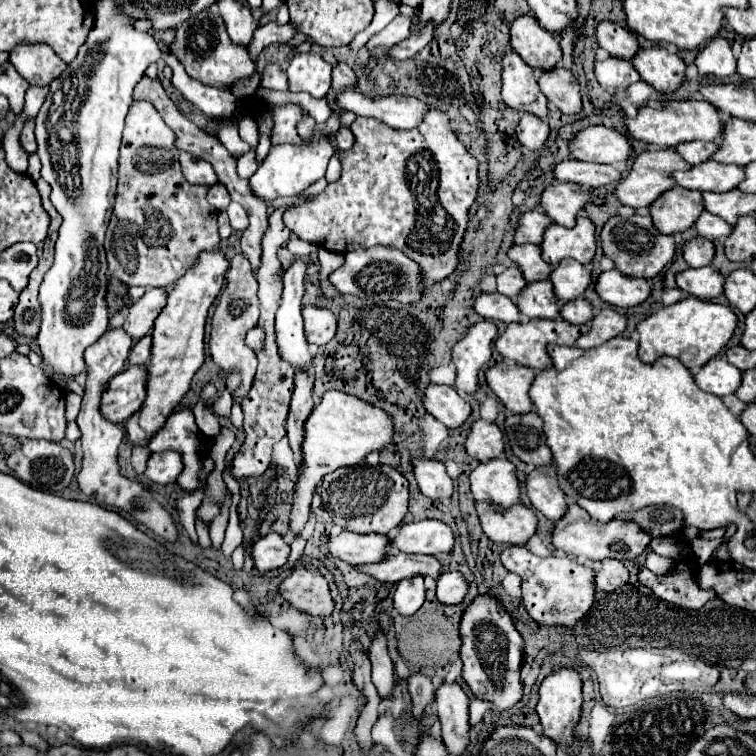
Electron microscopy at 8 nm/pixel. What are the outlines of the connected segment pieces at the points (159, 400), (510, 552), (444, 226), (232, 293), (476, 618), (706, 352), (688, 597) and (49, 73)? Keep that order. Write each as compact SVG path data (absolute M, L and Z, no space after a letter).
M222 250L200 252L194 266L174 282L174 290L168 294L168 304L156 318L152 330L152 360L148 368L148 394L144 406L126 420L126 434L134 446L144 446L190 390L192 376L204 362L204 324L208 308L220 294L226 270L228 260Z
M508 546L502 550L500 560L506 570L522 578L522 602L530 618L540 624L574 626L592 606L594 600L594 570L578 564L568 556L540 558L524 546Z
M430 108L420 126L412 130L394 130L376 122L374 118L356 118L350 126L356 136L354 146L348 152L340 152L342 176L338 182L328 184L322 194L312 202L284 212L284 224L302 240L308 240L330 252L344 254L358 248L398 248L420 266L422 282L440 282L456 270L458 246L462 242L468 208L478 192L478 162L470 156L464 144L450 130L448 116Z
M236 254L230 262L230 270L226 272L226 284L222 288L222 294L218 298L218 304L214 308L214 316L212 316L212 334L210 334L210 356L214 360L214 364L224 372L224 378L228 378L232 372L238 372L242 382L236 390L232 390L232 398L242 404L244 396L250 392L252 388L252 380L256 374L256 354L252 352L252 348L246 346L244 338L246 332L250 328L256 326L258 322L258 298L256 298L256 290L258 290L258 282L252 276L250 270L250 262L244 254Z
M494 594L476 596L466 606L460 620L460 636L462 636L460 658L464 662L462 678L466 680L474 696L490 700L494 712L512 708L522 698L522 680L520 680L522 636L518 634L510 614L502 610L502 604Z
M690 296L676 304L660 306L648 318L638 322L636 326L636 332L640 334L638 356L642 362L650 364L658 356L668 354L678 358L694 374L726 346L734 328L736 328L736 314L728 306Z
M684 552L666 574L654 574L648 568L640 568L638 580L652 590L656 598L684 610L698 610L716 596L712 590L700 588L696 558L692 552Z
M18 44L10 52L10 62L30 84L38 86L48 86L66 70L48 44Z

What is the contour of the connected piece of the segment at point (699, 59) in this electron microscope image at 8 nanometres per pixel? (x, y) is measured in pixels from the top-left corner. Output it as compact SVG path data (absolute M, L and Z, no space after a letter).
M726 38L710 40L696 56L696 66L700 76L726 78L736 72L736 58L732 54L732 44Z

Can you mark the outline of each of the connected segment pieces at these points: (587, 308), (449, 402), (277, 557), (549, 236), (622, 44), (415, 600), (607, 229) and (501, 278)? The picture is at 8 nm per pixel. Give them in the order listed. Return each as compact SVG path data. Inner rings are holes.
M574 298L560 306L560 316L570 324L586 324L592 320L592 306L584 298Z
M430 384L424 392L424 408L448 428L458 428L470 416L470 404L452 388Z
M268 534L258 538L252 544L250 550L252 558L254 558L254 566L258 572L268 572L274 568L282 568L288 560L290 554L290 546L286 544L286 540L280 534Z
M578 216L574 228L562 228L550 224L544 232L540 248L542 248L542 260L552 266L556 266L556 262L564 258L574 258L582 264L590 264L596 252L594 224L586 216Z
M600 22L596 28L596 40L602 50L616 58L630 60L638 52L636 34L630 34L626 28L614 22Z
M412 576L408 580L402 580L396 586L394 592L394 608L402 616L414 614L424 602L424 578L422 576Z
M634 214L630 218L612 216L600 232L600 242L602 242L604 254L616 264L616 268L622 274L634 276L634 278L654 278L666 264L672 262L672 256L676 250L674 238L660 234L652 226L652 218L640 216L640 214Z
M518 266L506 268L502 274L496 276L496 282L498 282L498 292L508 296L508 298L512 298L512 300L516 300L516 296L522 290L522 286L526 286L526 280L522 278Z

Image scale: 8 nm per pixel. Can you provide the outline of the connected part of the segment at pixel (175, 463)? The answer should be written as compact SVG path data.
M164 450L150 454L144 475L151 481L166 485L174 482L182 470L182 458L176 450Z

